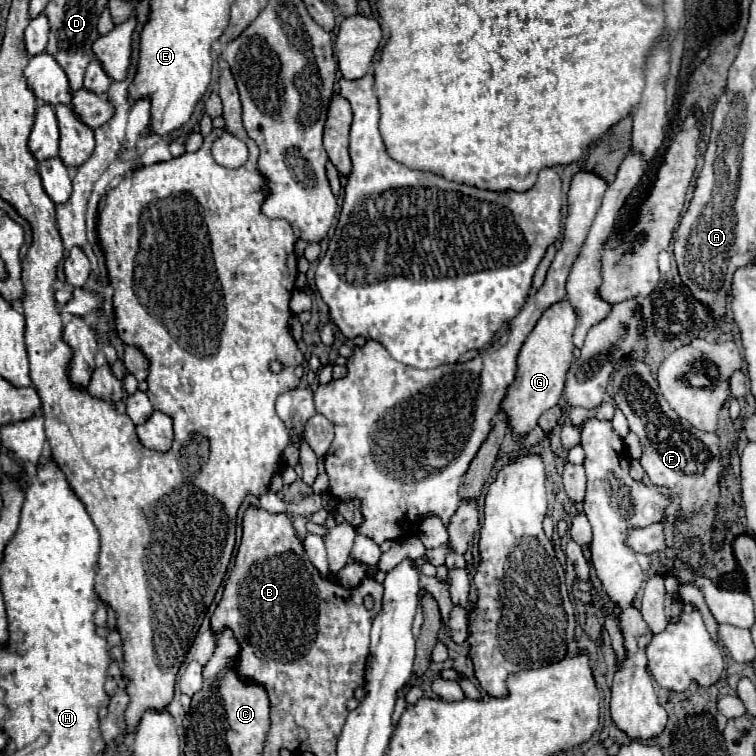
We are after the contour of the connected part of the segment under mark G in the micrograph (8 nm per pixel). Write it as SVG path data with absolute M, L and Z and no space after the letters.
M569 300L555 302L549 306L541 318L537 320L535 328L527 336L519 358L517 358L517 376L515 382L509 386L507 398L503 400L501 408L507 414L507 422L515 432L515 438L525 436L531 428L537 426L539 416L549 410L551 406L559 404L565 386L565 374L573 362L573 330L577 326L577 314Z

